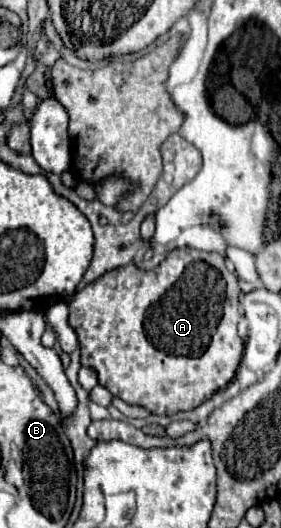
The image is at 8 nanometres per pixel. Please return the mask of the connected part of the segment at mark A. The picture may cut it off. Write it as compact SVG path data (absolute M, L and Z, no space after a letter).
M178 247L168 253L168 257L152 271L142 273L136 269L136 265L126 265L118 267L118 271L110 271L98 279L98 283L90 283L86 289L74 295L70 301L70 325L78 335L80 347L82 347L82 365L84 367L94 367L98 371L98 381L104 385L114 397L120 397L122 401L130 405L142 405L154 415L174 415L178 411L192 411L194 407L202 405L206 399L210 399L218 389L226 387L240 365L242 353L244 353L244 341L238 335L238 323L240 323L240 311L238 311L238 297L240 297L240 287L238 279L226 269L224 257L220 253L206 253L190 247Z

